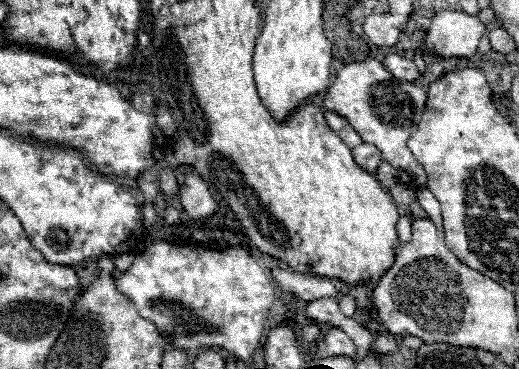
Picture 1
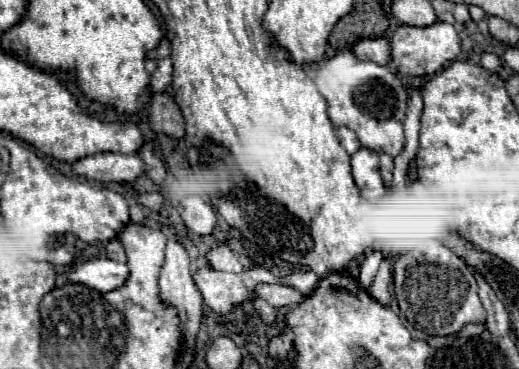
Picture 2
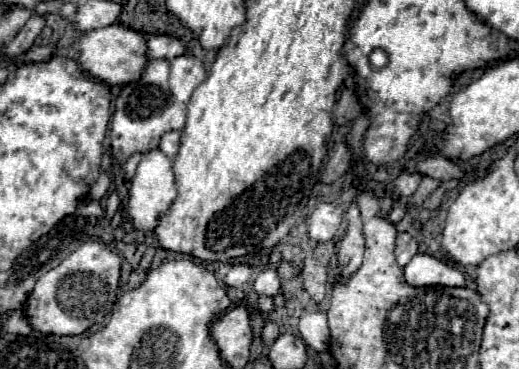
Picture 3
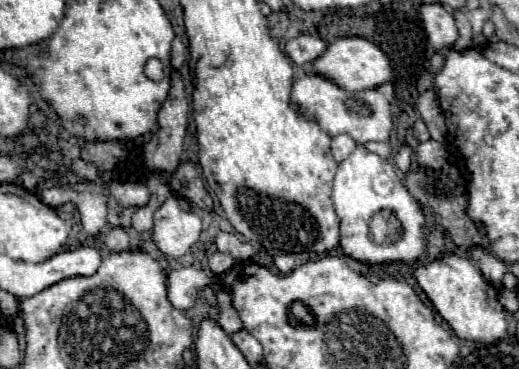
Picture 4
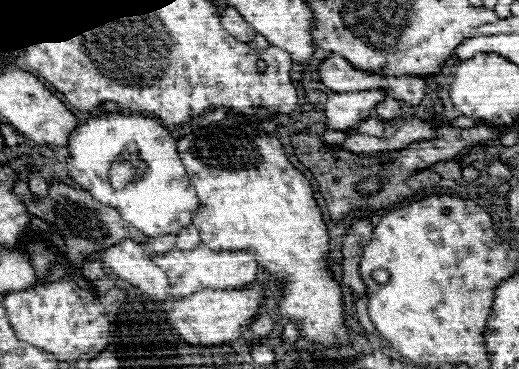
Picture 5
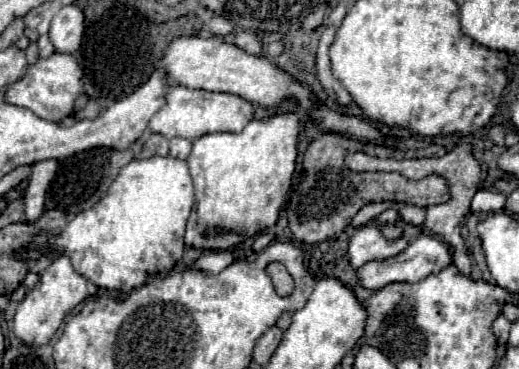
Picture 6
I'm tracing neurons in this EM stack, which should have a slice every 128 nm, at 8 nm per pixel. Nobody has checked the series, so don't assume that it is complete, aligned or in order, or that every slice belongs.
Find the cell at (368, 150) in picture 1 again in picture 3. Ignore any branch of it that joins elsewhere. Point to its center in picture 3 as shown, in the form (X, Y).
(152, 190)

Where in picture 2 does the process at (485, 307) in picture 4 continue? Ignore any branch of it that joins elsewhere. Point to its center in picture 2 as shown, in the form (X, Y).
(436, 293)

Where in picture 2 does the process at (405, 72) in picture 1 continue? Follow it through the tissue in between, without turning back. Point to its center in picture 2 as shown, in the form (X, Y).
(376, 50)

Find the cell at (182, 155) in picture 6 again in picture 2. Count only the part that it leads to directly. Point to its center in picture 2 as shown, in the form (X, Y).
(351, 143)

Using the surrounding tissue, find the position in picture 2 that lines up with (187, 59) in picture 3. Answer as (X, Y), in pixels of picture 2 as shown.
(331, 59)

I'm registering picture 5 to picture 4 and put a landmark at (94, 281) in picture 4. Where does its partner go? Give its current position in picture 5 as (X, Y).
(404, 58)

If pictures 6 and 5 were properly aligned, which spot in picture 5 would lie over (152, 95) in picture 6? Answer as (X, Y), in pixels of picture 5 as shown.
(172, 293)

